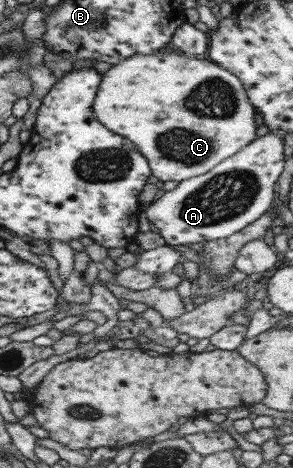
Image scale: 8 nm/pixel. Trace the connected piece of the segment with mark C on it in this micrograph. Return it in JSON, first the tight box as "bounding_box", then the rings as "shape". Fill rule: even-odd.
{"bounding_box":[93,50,257,182],"shape":[[[164,50],[150,55],[134,54],[114,64],[102,77],[93,105],[95,117],[109,131],[132,141],[146,157],[151,175],[161,182],[184,182],[205,175],[257,139],[257,110],[249,101],[244,84],[230,70],[216,65],[206,56]]]}

